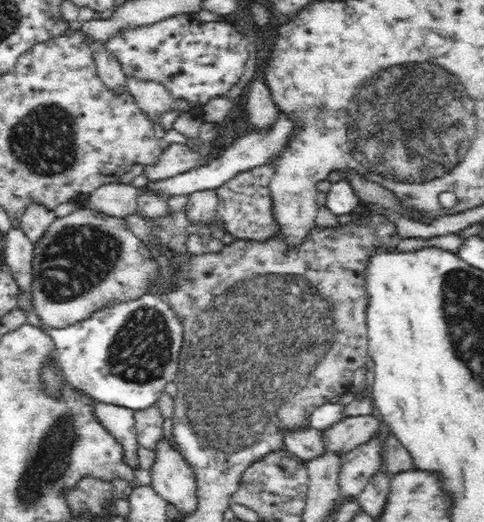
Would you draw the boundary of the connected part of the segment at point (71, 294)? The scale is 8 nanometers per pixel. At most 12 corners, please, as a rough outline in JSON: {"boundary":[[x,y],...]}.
{"boundary":[[81,207],[34,243],[32,306],[63,329],[158,278],[121,217]]}

